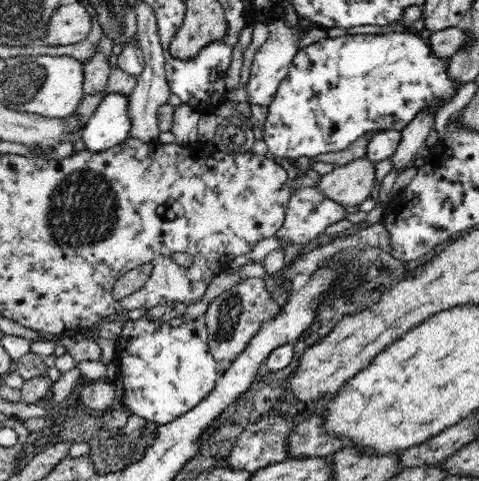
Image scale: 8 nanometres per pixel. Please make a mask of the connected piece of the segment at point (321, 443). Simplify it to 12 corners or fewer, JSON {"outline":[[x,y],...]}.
{"outline":[[322,417],[299,422],[286,438],[287,458],[320,458],[348,445],[330,437]]}

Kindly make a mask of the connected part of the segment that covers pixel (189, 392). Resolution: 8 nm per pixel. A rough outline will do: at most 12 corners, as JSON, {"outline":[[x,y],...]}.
{"outline":[[205,317],[128,320],[131,414],[163,425],[216,388]]}

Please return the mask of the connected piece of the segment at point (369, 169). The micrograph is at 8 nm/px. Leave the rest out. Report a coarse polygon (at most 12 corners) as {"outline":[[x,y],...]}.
{"outline":[[361,157],[320,176],[324,197],[356,206],[376,182],[374,163]]}

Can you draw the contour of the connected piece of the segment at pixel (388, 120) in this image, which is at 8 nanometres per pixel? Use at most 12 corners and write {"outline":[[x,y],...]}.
{"outline":[[416,32],[300,48],[268,105],[271,155],[402,132],[462,84]]}

